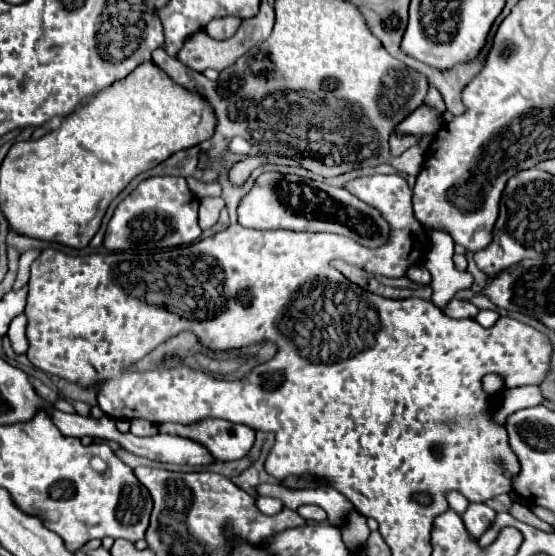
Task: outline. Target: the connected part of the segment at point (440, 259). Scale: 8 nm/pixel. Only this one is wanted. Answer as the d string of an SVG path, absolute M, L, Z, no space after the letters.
M430 231L430 251L424 259L424 265L432 275L432 303L436 303L440 309L446 307L458 289L468 289L472 285L472 275L468 271L456 271L452 255L452 237L444 235L444 231Z

